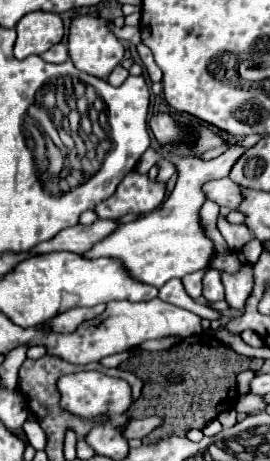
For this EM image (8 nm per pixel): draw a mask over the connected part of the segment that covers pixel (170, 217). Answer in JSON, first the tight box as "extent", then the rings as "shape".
{"extent":[82,143,246,289],"shape":[[[234,143],[220,157],[210,159],[210,161],[202,161],[202,159],[194,159],[192,151],[185,145],[181,145],[176,153],[162,152],[162,155],[149,147],[137,163],[136,171],[140,174],[147,174],[151,167],[161,159],[172,162],[178,169],[178,181],[176,181],[174,191],[160,205],[160,209],[154,209],[152,213],[138,217],[136,221],[118,225],[110,233],[110,237],[106,235],[104,239],[98,241],[98,245],[94,243],[92,249],[82,253],[82,257],[86,257],[86,259],[96,259],[96,257],[120,259],[132,279],[146,283],[146,285],[152,285],[152,287],[158,287],[158,289],[166,281],[170,281],[172,277],[184,277],[188,273],[194,273],[198,269],[208,267],[212,253],[214,253],[214,245],[210,239],[206,239],[206,235],[202,233],[200,221],[198,221],[198,209],[206,201],[206,197],[202,197],[202,185],[210,179],[228,177],[234,163],[244,153],[246,153],[246,147]]]}

